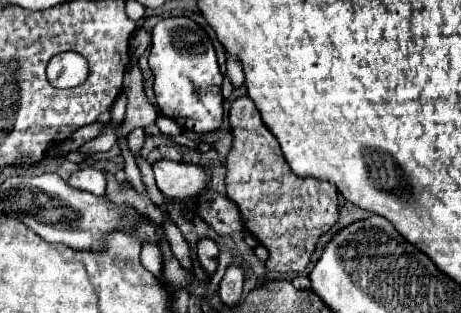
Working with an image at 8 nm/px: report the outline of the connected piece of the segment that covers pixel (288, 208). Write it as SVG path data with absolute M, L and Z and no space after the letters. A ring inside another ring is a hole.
M248 95L234 99L230 109L230 131L232 131L232 149L226 157L226 195L238 205L244 227L262 243L270 257L266 267L270 271L284 271L284 273L302 273L310 261L314 245L318 237L328 231L338 221L338 203L336 203L336 185L316 179L302 179L296 177L286 159L282 157L280 145L276 137L266 129L262 123L260 111L254 107L254 101Z

